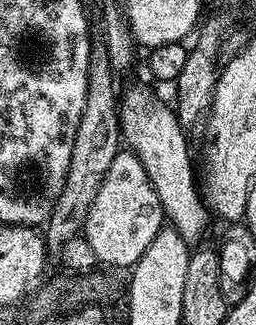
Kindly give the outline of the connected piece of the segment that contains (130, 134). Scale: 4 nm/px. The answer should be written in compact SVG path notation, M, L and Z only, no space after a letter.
M131 91L127 99L122 100L119 118L124 146L136 153L139 161L143 161L143 167L147 169L147 177L151 177L151 185L155 185L155 193L159 193L159 205L163 205L168 226L174 227L185 243L200 244L204 240L201 238L205 235L211 213L203 200L198 184L197 187L193 184L193 159L189 156L189 143L185 140L187 131L177 120L176 110L170 104L168 107L165 103L153 101L145 91Z

